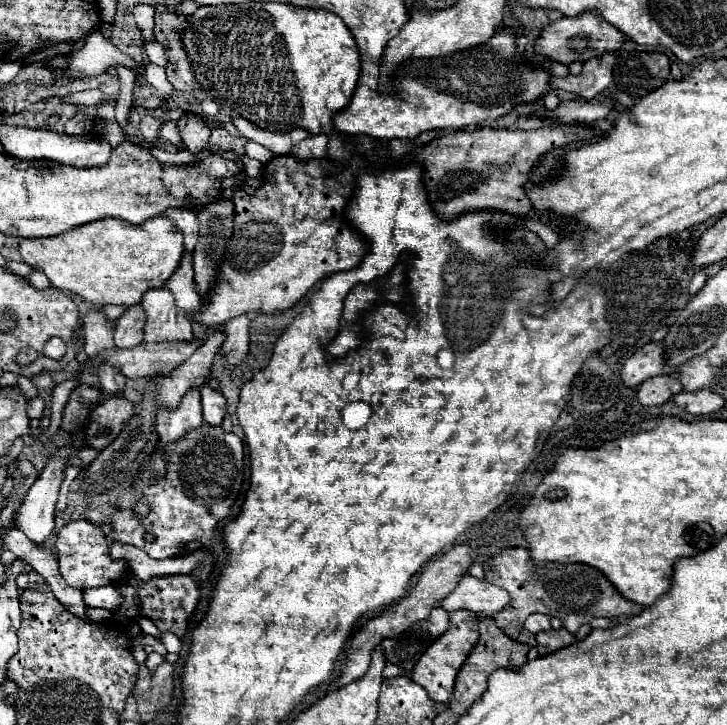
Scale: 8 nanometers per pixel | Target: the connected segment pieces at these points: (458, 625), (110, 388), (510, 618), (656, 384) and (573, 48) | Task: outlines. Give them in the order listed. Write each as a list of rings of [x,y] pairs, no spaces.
[[[452,611],[450,613],[450,627],[448,627],[448,631],[442,633],[426,649],[426,653],[420,657],[420,661],[416,663],[416,667],[412,671],[412,679],[426,689],[426,693],[430,695],[432,701],[448,703],[450,697],[452,697],[456,673],[460,671],[462,663],[470,655],[470,651],[476,645],[476,641],[478,641],[478,617],[472,611]]]
[[[102,363],[96,371],[98,371],[98,377],[100,377],[100,385],[102,385],[104,395],[108,395],[108,397],[122,395],[124,387],[126,387],[126,377],[118,369]]]
[[[522,547],[502,549],[498,555],[484,561],[484,579],[492,585],[506,589],[510,595],[510,603],[502,611],[498,611],[492,619],[514,641],[518,639],[524,621],[532,613],[544,613],[548,617],[556,615],[570,633],[576,633],[584,623],[590,623],[590,619],[594,617],[638,615],[642,611],[640,605],[634,605],[624,597],[620,597],[612,587],[612,583],[602,573],[598,573],[588,565],[580,563],[560,565],[556,569],[550,569],[544,577],[532,575],[532,571],[534,567],[530,561],[530,553],[528,549]]]
[[[670,375],[652,377],[646,379],[642,385],[638,385],[638,401],[642,405],[662,405],[682,389],[684,387],[678,377],[670,377]]]
[[[584,11],[578,17],[562,17],[550,23],[542,31],[542,37],[538,37],[536,41],[536,53],[542,53],[552,61],[570,65],[574,61],[588,61],[606,51],[616,51],[622,47],[624,41],[626,41],[626,35],[614,29],[608,21],[604,21],[604,17],[598,11]]]

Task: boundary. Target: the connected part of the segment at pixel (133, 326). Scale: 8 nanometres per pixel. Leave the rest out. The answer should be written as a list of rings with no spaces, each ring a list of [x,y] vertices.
[[[140,305],[128,307],[126,315],[116,319],[116,333],[114,333],[114,343],[120,349],[130,349],[142,343],[142,329],[144,329],[144,313]]]

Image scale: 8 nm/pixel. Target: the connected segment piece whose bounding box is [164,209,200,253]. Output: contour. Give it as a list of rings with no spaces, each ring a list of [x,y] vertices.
[[[168,209],[168,213],[164,213],[164,217],[172,219],[176,223],[176,227],[184,233],[184,247],[188,253],[194,251],[198,233],[200,233],[200,223],[196,219],[194,211],[184,211],[184,209]]]

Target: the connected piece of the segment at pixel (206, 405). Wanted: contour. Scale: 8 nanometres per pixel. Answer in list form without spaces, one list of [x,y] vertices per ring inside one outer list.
[[[210,385],[200,387],[202,393],[202,415],[204,421],[210,425],[220,425],[226,413],[226,399],[222,393],[214,391]]]

